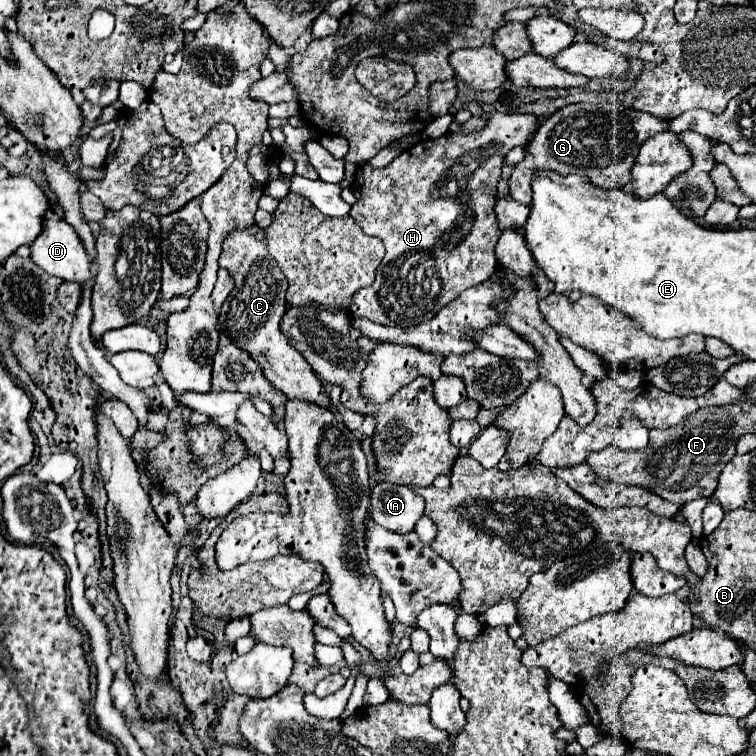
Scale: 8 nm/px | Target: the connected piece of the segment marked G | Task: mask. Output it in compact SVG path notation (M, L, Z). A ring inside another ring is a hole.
M569 104L539 126L525 148L525 158L511 172L509 194L519 204L531 206L531 182L539 170L579 174L597 188L623 188L631 180L629 170L641 144L663 130L667 130L667 122L621 104Z

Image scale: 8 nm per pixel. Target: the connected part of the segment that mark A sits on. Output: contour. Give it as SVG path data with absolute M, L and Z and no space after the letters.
M379 482L371 492L371 514L377 524L391 532L411 532L423 510L425 500L407 486Z

